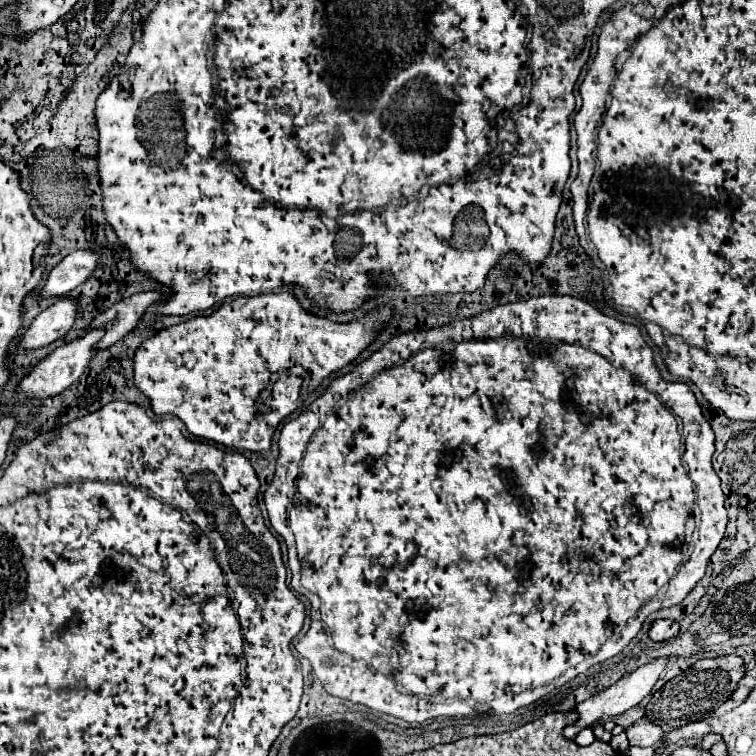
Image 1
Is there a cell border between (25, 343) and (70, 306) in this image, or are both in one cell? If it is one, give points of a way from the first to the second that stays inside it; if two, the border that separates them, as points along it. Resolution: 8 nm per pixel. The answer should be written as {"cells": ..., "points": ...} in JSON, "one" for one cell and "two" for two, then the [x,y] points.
{"cells":"one","points":[[48,328]]}

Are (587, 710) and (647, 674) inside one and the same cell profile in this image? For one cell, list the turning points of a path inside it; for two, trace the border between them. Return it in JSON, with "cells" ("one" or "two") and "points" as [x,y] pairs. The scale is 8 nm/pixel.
{"cells":"one","points":[[617,693]]}

